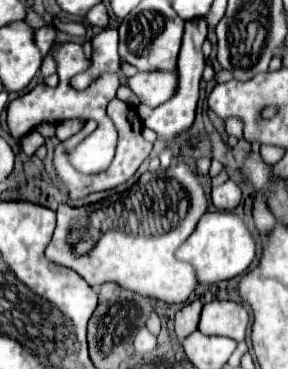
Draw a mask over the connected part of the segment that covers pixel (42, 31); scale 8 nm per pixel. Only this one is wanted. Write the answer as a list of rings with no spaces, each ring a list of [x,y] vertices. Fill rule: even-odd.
[[[52,27],[34,29],[34,43],[42,55],[46,55],[50,51],[50,47],[54,43],[54,35],[56,35],[56,31]]]

